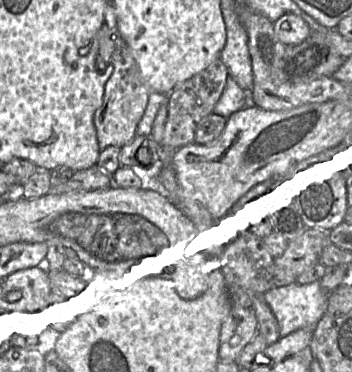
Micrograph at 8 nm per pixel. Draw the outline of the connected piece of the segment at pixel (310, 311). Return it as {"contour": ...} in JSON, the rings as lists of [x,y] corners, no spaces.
{"contour":[[[272,278],[265,286],[265,296],[274,308],[280,333],[301,328],[315,330],[320,318],[325,314],[327,305],[327,291],[322,288],[320,280],[306,284],[295,280],[285,286],[277,286],[275,282]]]}

